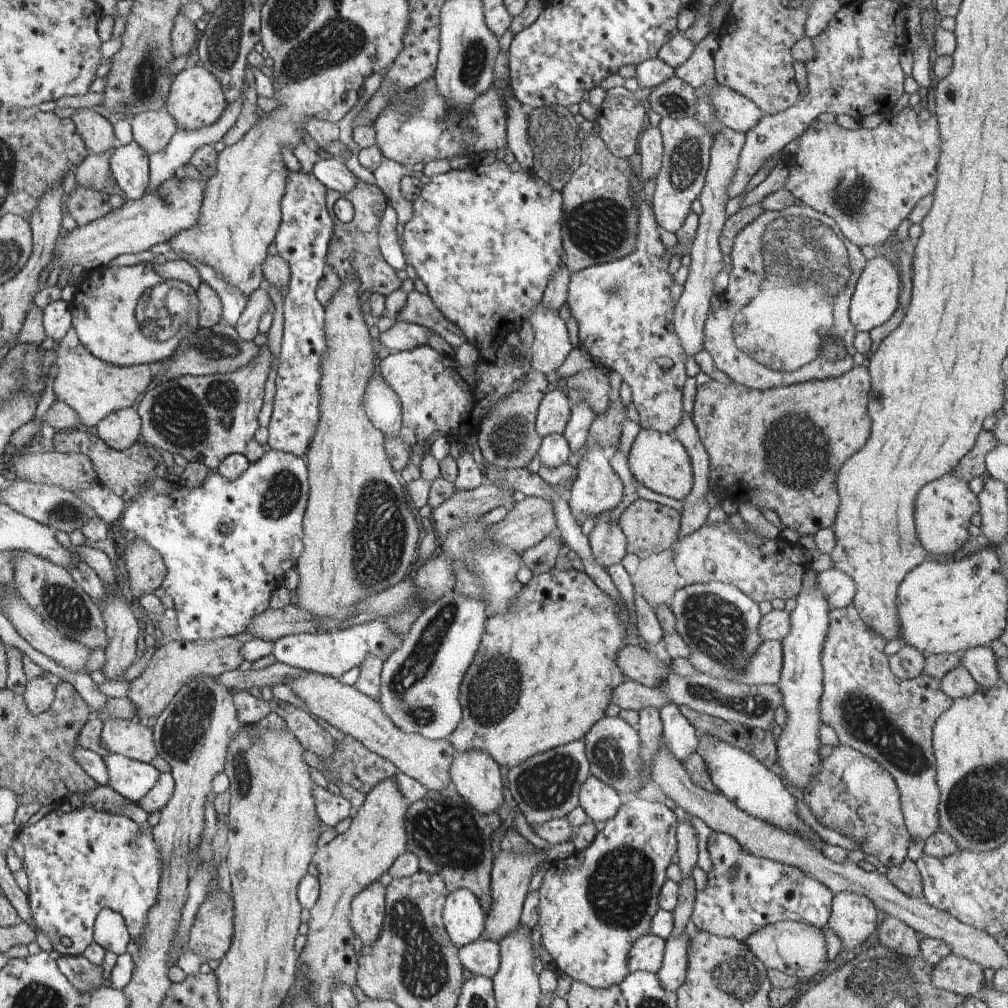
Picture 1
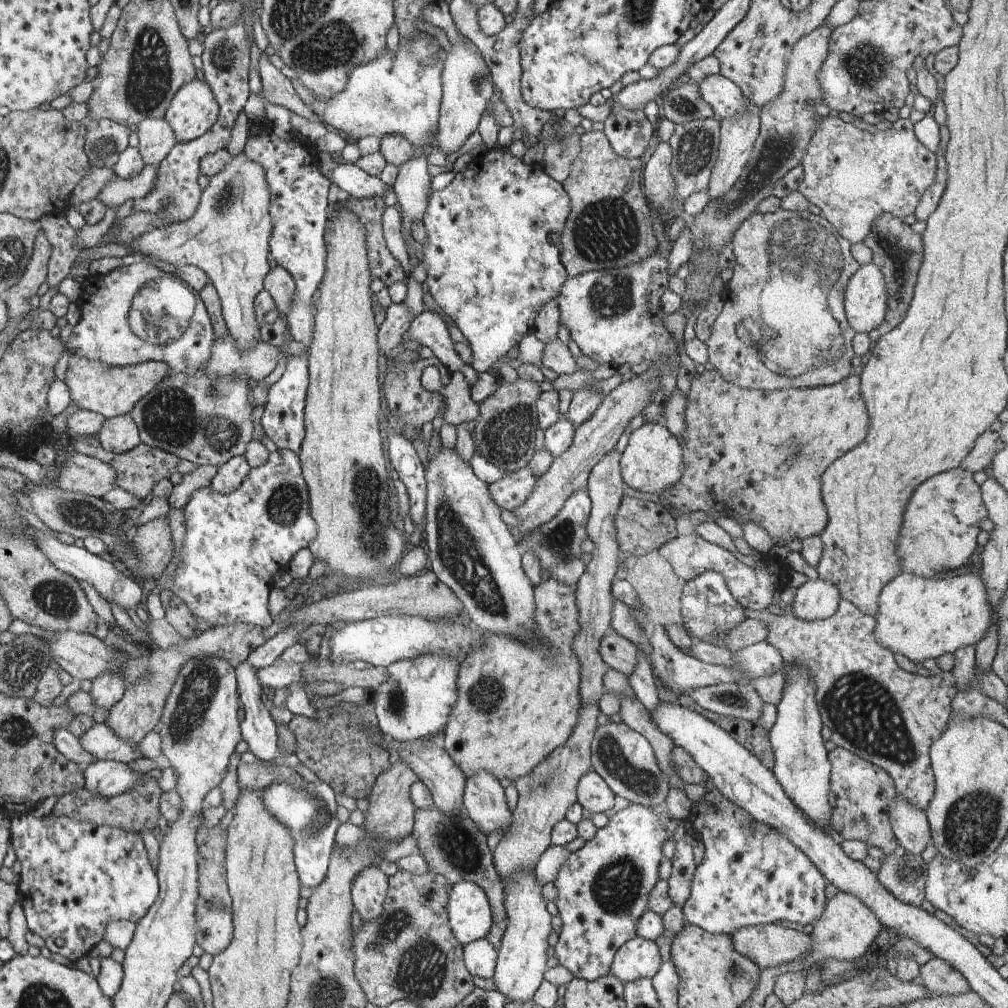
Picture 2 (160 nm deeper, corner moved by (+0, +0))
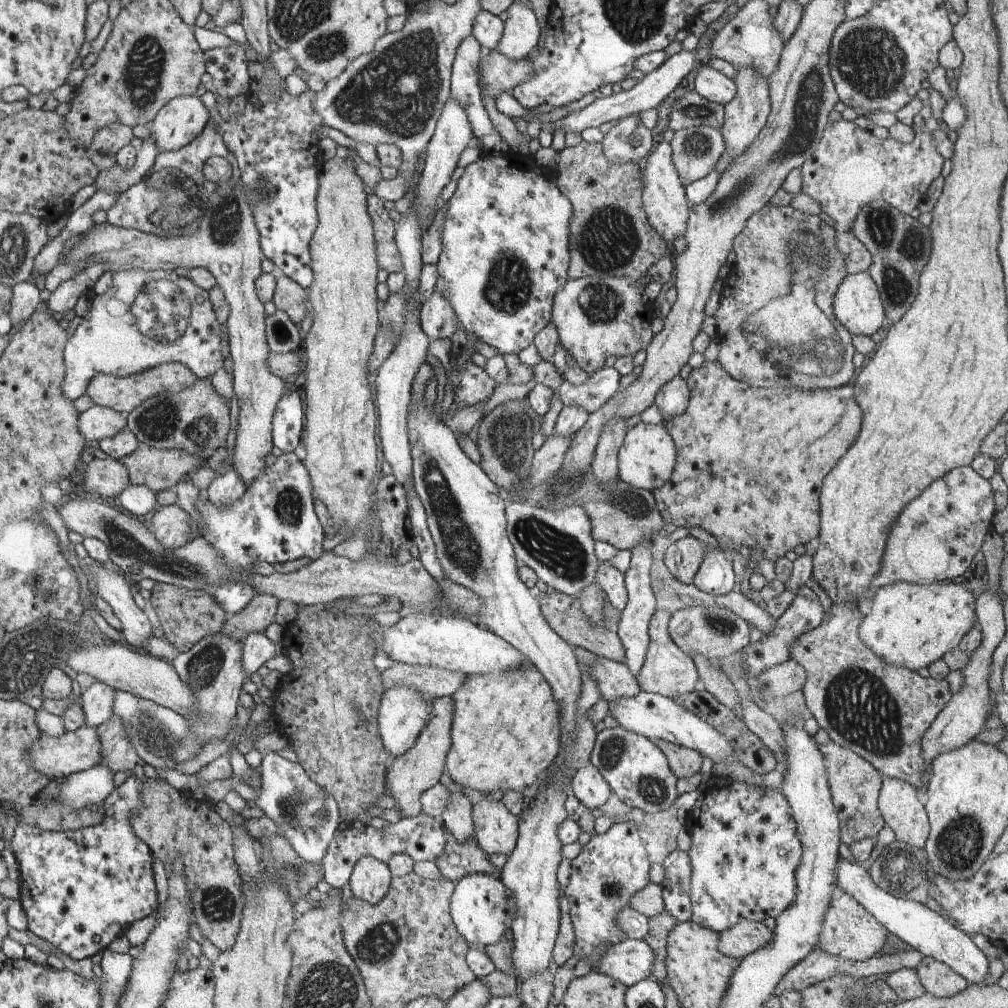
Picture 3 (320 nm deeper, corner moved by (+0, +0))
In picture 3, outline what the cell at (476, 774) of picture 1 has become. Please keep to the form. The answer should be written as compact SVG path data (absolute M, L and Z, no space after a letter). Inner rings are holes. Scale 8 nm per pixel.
M498 796L493 801L481 800L473 806L474 840L487 855L505 854L509 856L516 844L518 835L518 817L511 815Z

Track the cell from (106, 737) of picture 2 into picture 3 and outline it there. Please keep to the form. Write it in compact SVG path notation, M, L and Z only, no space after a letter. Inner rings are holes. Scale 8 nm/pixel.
M81 725L74 731L63 731L60 737L49 736L41 732L41 737L35 745L27 750L33 768L49 780L84 771L101 760L101 740L98 738L97 730L93 727Z

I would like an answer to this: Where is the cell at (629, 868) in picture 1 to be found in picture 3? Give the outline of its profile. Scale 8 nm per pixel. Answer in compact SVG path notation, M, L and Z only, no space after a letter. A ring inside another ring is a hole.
M621 817L619 822L613 822L604 834L593 834L570 862L569 879L564 893L569 904L569 916L575 937L572 956L580 960L583 956L593 954L592 970L596 970L600 958L597 948L603 942L610 942L601 947L605 952L609 945L617 943L618 938L623 936L615 922L616 914L628 906L628 900L635 892L649 883L647 853L634 825L635 822Z

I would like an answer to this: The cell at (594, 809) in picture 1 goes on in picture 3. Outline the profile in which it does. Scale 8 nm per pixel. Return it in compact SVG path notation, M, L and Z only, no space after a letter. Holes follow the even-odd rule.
M589 763L571 774L569 792L585 808L591 810L607 800L610 788L597 769Z

